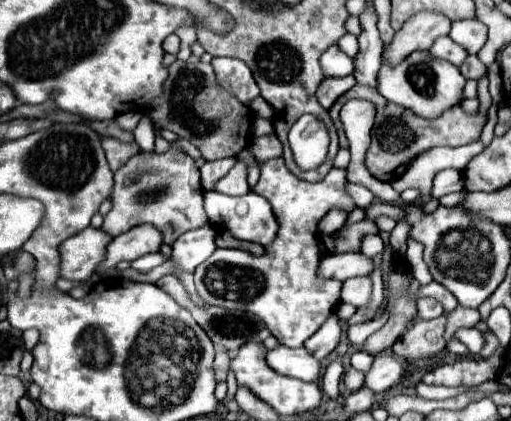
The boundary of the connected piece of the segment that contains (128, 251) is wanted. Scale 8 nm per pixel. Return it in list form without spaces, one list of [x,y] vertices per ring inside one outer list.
[[[138,225],[130,231],[114,237],[106,247],[106,257],[96,267],[96,273],[108,277],[110,269],[114,269],[120,261],[134,261],[146,253],[156,253],[162,245],[162,235],[154,225]]]

